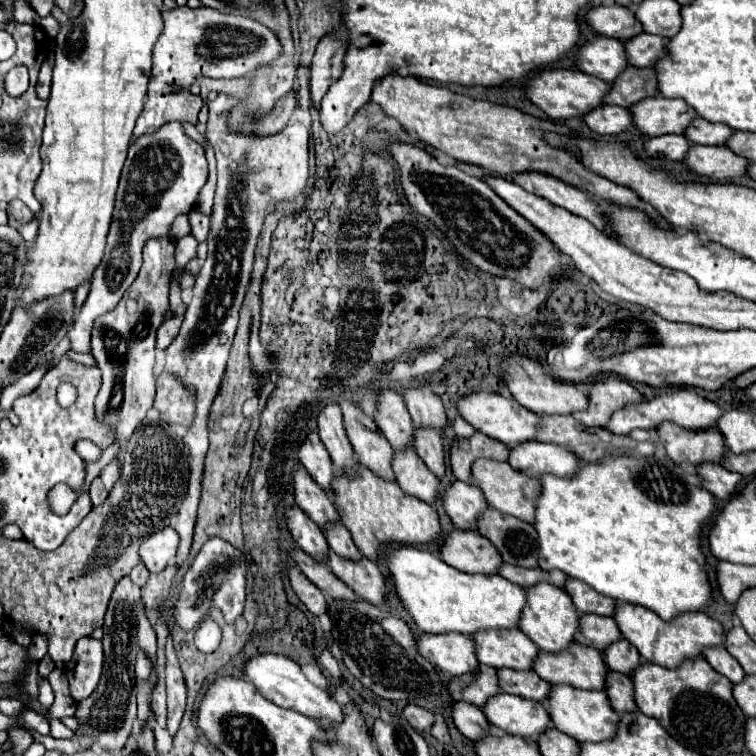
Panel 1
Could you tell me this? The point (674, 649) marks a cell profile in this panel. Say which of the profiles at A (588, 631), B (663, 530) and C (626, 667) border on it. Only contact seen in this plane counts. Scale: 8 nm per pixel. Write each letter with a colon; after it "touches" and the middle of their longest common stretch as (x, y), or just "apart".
A: touches (618, 627)
B: touches (657, 614)
C: touches (635, 647)

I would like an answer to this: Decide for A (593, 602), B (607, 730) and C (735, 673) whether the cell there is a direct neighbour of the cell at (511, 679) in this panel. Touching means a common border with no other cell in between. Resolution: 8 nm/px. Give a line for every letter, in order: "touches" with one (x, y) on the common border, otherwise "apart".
A: apart
B: touches (549, 694)
C: apart

